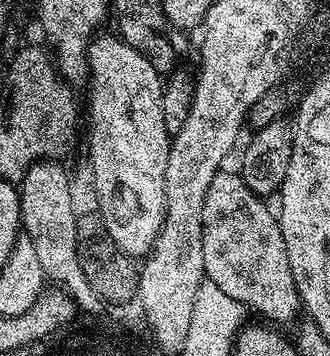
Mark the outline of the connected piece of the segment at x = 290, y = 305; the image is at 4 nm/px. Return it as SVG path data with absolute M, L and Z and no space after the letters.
M220 169L209 185L209 193L205 193L205 209L203 210L203 248L205 249L205 265L203 274L221 293L233 297L233 301L243 304L244 308L260 311L264 320L272 324L291 323L301 315L301 300L295 287L293 269L289 265L289 257L285 249L283 234L279 228L279 220L274 210L266 207L260 196L254 195L245 185L242 174L235 175L228 169Z

